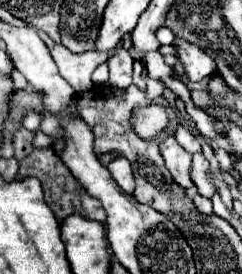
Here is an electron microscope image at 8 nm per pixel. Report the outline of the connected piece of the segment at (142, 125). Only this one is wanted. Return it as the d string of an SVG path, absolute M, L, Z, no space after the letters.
M150 103L148 107L142 107L136 111L136 115L132 117L132 125L136 127L136 131L142 137L154 137L158 131L162 131L168 123L168 115L166 115L166 107L162 105L154 105Z

